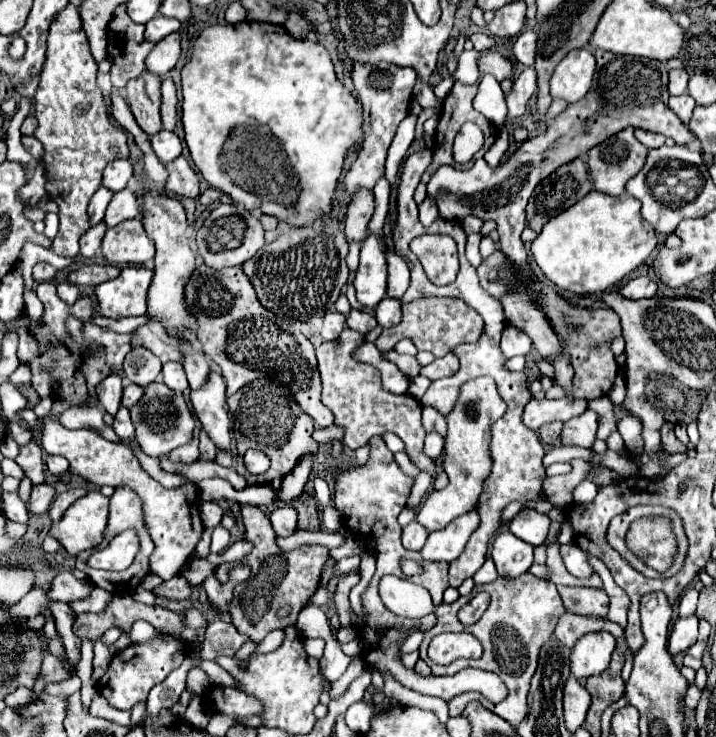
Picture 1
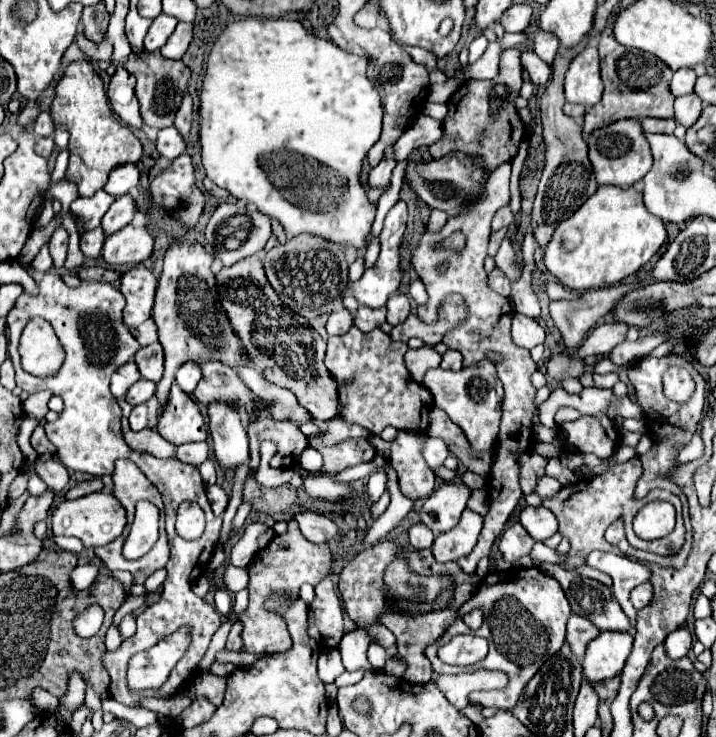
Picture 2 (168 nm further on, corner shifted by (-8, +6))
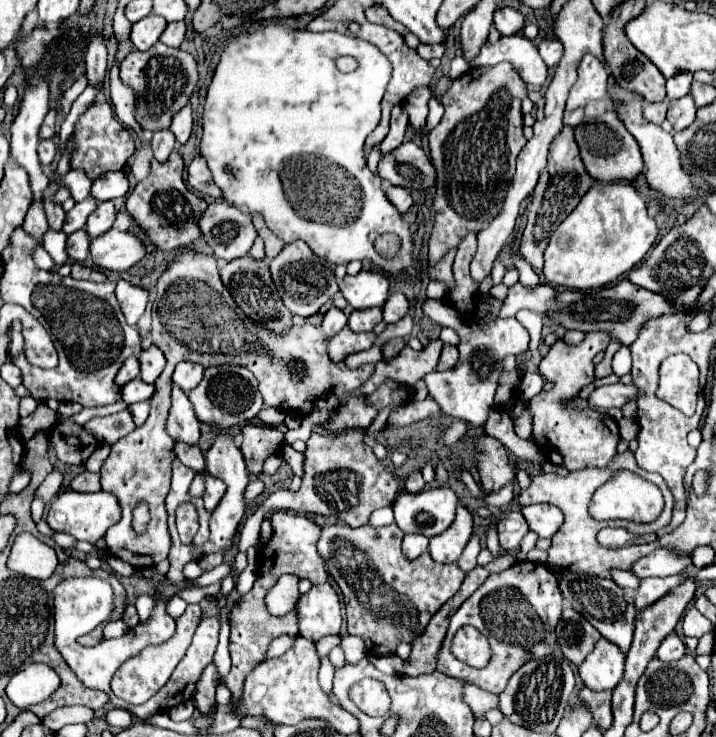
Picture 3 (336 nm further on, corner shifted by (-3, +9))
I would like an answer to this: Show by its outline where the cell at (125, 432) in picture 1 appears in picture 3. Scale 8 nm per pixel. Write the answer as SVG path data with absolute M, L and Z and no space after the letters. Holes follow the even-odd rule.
M137 402L129 406L129 412L133 414L133 420L137 426L141 426L149 416L149 402Z

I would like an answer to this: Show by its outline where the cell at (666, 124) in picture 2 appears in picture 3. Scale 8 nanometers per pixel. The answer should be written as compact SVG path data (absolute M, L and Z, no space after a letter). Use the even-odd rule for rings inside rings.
M655 102L655 104L645 104L643 108L643 114L649 122L655 122L655 124L661 124L665 120L665 114L667 114L667 102Z

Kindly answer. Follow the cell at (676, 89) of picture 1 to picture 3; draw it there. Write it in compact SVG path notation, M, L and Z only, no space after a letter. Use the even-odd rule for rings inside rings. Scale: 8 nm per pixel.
M681 72L681 74L673 76L671 80L667 80L667 98L677 100L677 98L683 98L685 94L689 94L691 80L693 80L691 72Z

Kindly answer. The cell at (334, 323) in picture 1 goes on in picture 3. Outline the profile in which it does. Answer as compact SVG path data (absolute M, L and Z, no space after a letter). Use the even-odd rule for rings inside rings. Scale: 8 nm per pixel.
M329 308L329 312L323 318L323 324L321 324L325 336L335 336L345 326L347 326L347 314L339 308Z

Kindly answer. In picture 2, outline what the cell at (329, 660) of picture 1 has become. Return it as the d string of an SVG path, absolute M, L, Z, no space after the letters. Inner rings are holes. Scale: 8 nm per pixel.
M374 642L369 645L367 657L374 669L382 669L388 659L385 649Z

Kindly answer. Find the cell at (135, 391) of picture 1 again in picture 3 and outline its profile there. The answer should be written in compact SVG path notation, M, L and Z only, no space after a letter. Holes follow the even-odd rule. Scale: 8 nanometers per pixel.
M135 378L135 380L127 382L127 384L121 388L121 398L123 398L123 402L129 406L129 404L135 404L135 402L151 400L153 392L155 392L153 384L147 384L147 382L143 382L141 378Z

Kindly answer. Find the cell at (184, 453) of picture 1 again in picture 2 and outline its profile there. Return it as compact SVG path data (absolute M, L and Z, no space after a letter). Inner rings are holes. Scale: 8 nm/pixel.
M200 441L200 443L186 443L178 447L178 457L180 461L186 461L190 465L200 465L202 461L208 459L208 443Z

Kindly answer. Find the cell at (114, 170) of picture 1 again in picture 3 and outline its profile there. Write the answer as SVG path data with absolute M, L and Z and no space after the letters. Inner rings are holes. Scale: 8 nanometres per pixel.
M119 170L119 172L107 172L107 174L99 176L99 180L93 182L91 196L97 202L105 202L105 200L115 200L115 198L125 196L127 190L129 190L127 176Z

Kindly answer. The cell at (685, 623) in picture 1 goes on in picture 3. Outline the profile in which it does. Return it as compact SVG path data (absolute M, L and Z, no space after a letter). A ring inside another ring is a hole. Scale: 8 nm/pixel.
M675 632L669 634L669 636L661 642L661 646L659 646L659 650L657 650L657 658L663 660L663 662L675 662L675 660L679 660L683 654L685 654L685 644L683 644L683 640L681 640Z

